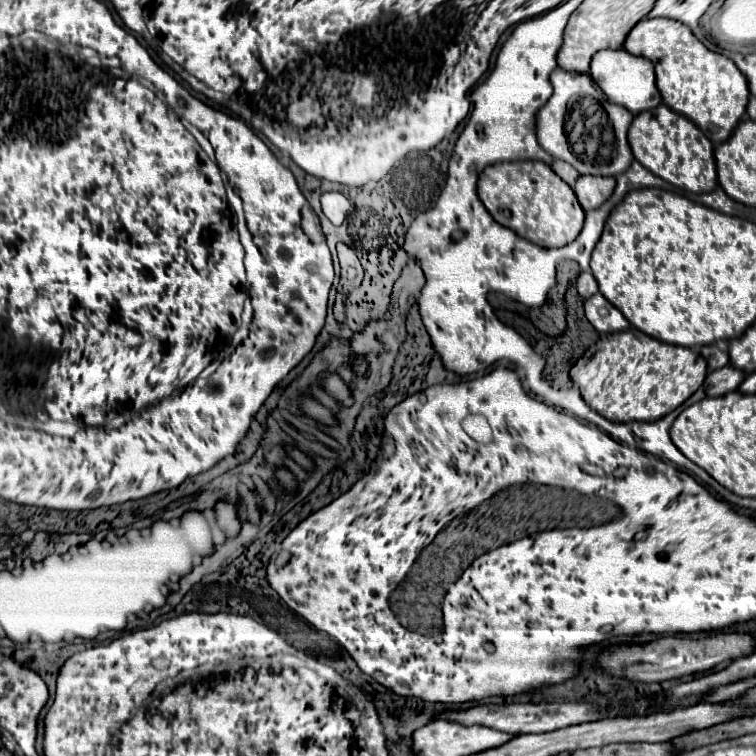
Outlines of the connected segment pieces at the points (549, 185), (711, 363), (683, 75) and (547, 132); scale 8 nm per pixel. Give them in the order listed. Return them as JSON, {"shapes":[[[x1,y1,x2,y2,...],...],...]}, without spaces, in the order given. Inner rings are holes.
{"shapes":[[[501,162,487,166,479,176,479,198,499,224,541,248,571,244,579,236,585,220,573,188,545,162,517,162,515,166,513,162]],[[715,344,703,346,703,348,701,348,701,356,707,360,707,368,709,368,709,370,719,370,719,368,723,368,725,364,729,364,729,354,723,352,723,350,719,350]],[[667,18,641,20,639,26,635,26,633,32,629,34,629,38,625,42,625,50,635,54,635,56,649,58,655,64,657,88,661,92,663,104,667,104,671,110,677,110,679,114,685,114,691,122,697,122,697,126,711,138,713,144,725,142,729,138,729,134,733,132,733,128,737,126,737,122,745,114,747,102,749,102,747,78,741,74,741,70,737,70,737,66,731,58,717,54,717,52,711,52,693,36,693,32,685,24,673,22]],[[557,68,551,74,551,84,553,96,537,112,537,140,541,148,553,158,569,162,579,174,617,176,625,172,633,162,633,152,627,142,633,114,613,104,589,74]]]}

